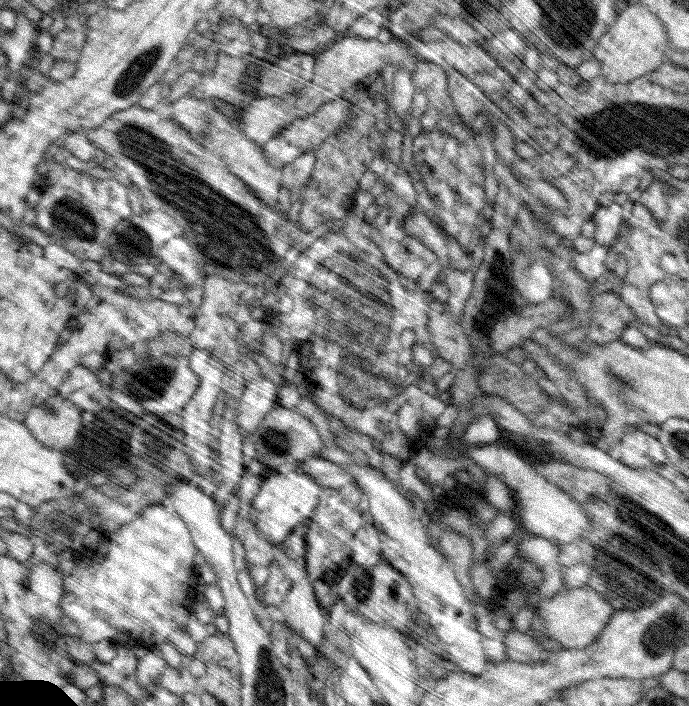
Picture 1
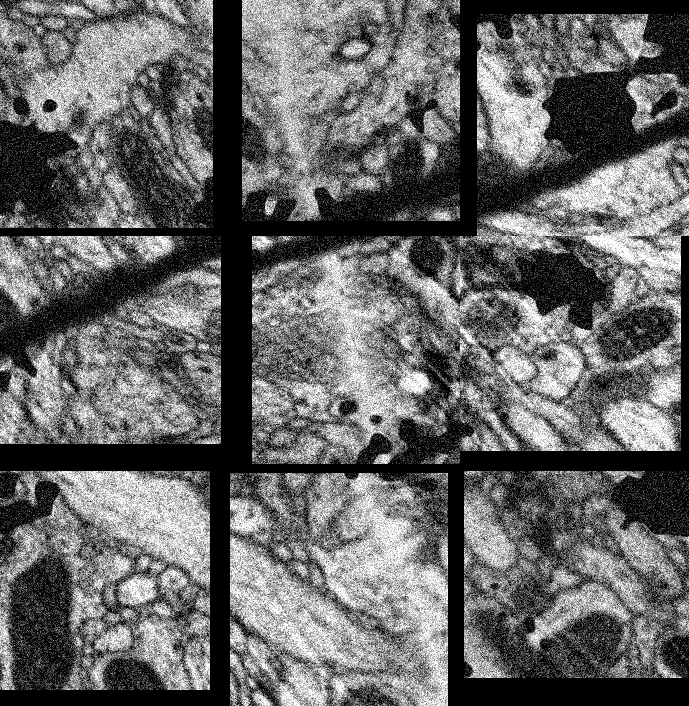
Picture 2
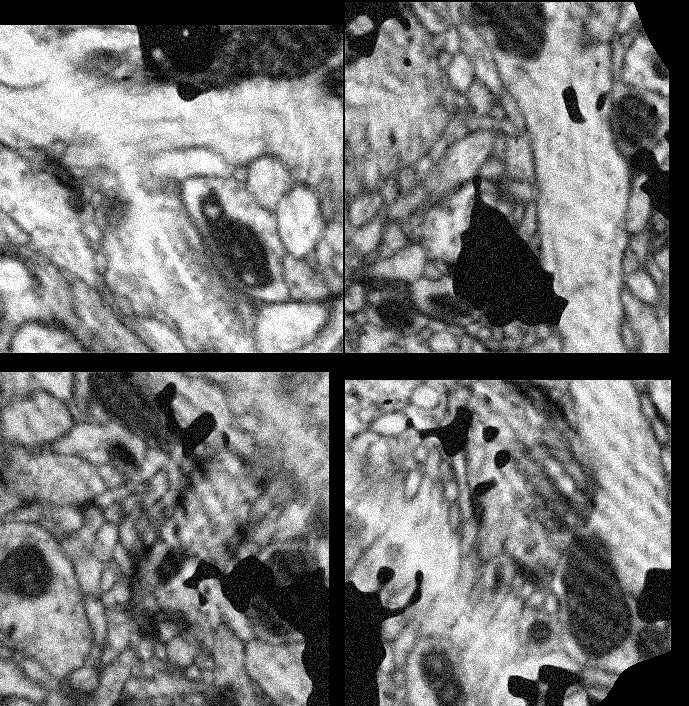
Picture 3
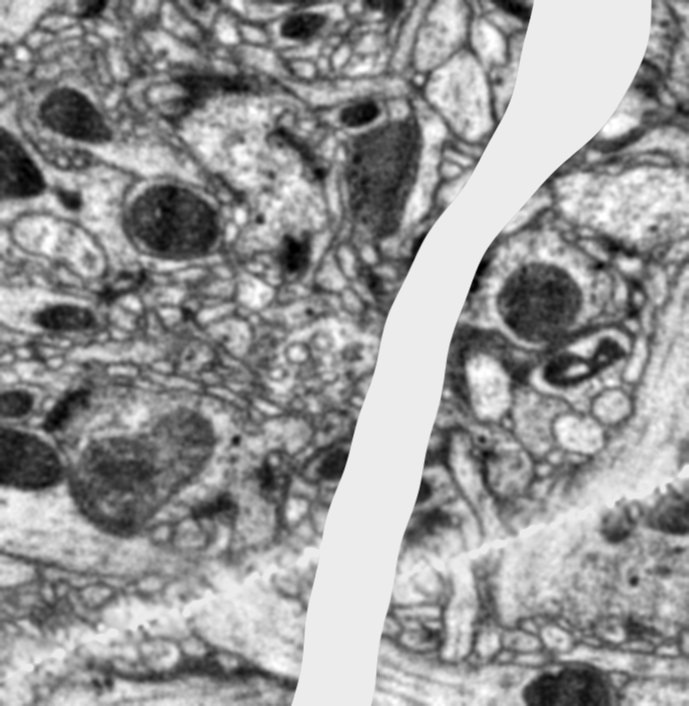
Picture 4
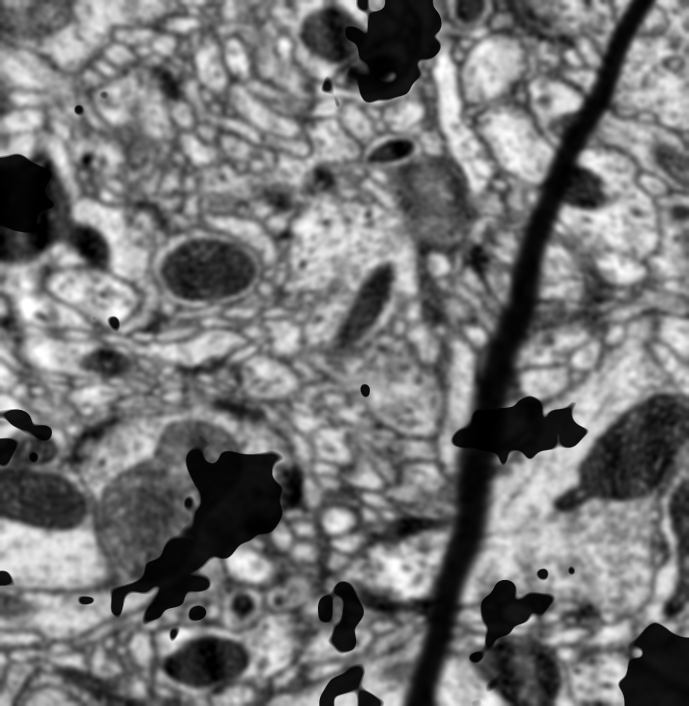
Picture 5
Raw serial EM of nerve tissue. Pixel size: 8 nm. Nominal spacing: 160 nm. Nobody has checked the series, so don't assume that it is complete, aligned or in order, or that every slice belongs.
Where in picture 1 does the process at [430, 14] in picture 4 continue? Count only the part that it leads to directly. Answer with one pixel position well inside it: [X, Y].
[55, 422]

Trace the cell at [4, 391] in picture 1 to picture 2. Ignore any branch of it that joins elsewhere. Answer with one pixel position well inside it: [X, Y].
[430, 37]

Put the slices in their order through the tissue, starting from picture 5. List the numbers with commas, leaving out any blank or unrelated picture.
5, 4, 3, 2, 1

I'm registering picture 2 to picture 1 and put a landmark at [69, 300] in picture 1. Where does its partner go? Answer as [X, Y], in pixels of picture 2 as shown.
[321, 106]

